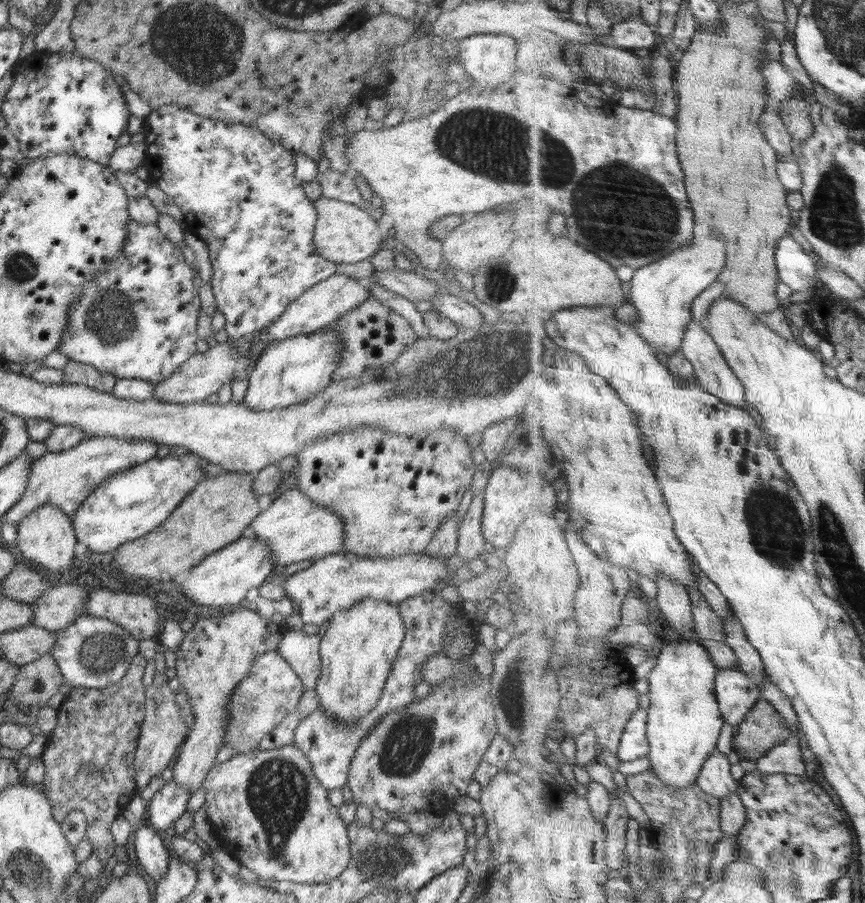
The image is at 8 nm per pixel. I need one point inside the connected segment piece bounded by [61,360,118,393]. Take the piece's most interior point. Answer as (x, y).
(75, 372)

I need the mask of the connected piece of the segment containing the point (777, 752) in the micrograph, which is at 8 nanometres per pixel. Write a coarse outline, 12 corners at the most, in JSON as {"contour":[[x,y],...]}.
{"contour":[[794,734],[757,763],[768,775],[806,774]]}

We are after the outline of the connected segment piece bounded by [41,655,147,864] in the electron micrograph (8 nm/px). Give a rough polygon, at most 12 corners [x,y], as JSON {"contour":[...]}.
{"contour":[[147,659],[73,688],[41,754],[62,824],[86,817],[106,864],[138,794],[133,762]]}

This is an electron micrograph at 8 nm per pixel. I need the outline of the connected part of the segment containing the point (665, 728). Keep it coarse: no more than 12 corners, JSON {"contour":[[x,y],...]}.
{"contour":[[696,635],[648,674],[652,770],[699,779],[726,719]]}

